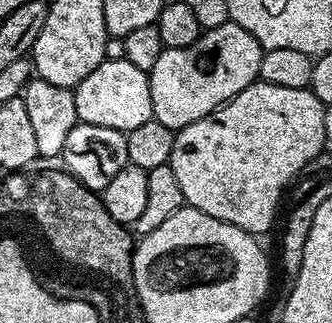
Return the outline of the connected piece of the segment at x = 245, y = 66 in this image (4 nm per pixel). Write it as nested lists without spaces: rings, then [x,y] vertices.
[[[231,22],[201,31],[200,37],[185,48],[165,48],[162,54],[158,54],[158,62],[154,62],[148,73],[152,119],[173,130],[190,126],[190,122],[198,122],[198,118],[222,107],[227,100],[233,100],[242,90],[257,83],[264,51],[250,30],[242,30],[242,26]]]

